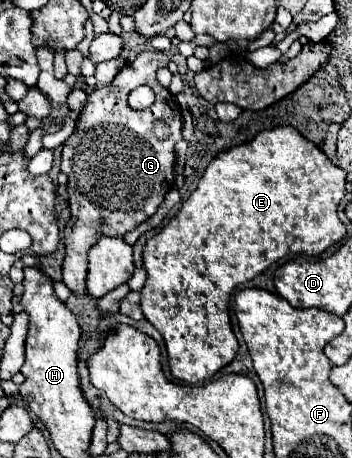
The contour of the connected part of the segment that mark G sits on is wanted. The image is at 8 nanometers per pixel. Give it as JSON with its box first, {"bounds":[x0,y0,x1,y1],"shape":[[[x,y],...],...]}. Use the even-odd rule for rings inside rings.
{"bounds":[60,50,182,296],"shape":[[[152,50],[152,52],[140,52],[136,56],[136,60],[124,64],[110,86],[96,88],[88,96],[88,102],[86,102],[86,106],[80,112],[80,118],[78,118],[78,124],[76,124],[74,132],[64,142],[60,170],[68,176],[70,214],[72,216],[70,216],[70,220],[66,224],[66,232],[64,232],[66,256],[64,256],[64,266],[62,266],[62,274],[64,274],[62,282],[76,296],[84,296],[86,294],[88,250],[98,242],[98,238],[102,238],[102,236],[122,238],[128,230],[136,228],[148,216],[152,216],[158,210],[158,206],[162,204],[166,192],[174,186],[174,166],[176,166],[174,144],[178,140],[182,140],[182,114],[180,114],[180,106],[178,106],[176,98],[164,86],[160,86],[158,80],[156,80],[158,68],[168,66],[168,62],[170,62],[170,58],[164,52]],[[142,84],[146,84],[146,86],[150,86],[154,90],[156,102],[150,108],[146,108],[146,110],[132,110],[128,106],[128,94],[134,88],[142,86]],[[158,120],[162,120],[170,128],[170,136],[164,138],[164,140],[156,138],[154,132],[152,132],[154,122],[158,122]],[[100,218],[104,218],[106,224],[98,224]]]}

